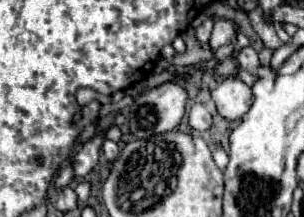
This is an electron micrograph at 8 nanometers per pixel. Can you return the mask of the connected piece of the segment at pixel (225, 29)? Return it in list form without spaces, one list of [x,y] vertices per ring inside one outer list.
[[[217,18],[215,20],[215,28],[211,32],[211,48],[217,50],[219,46],[231,42],[231,38],[235,36],[235,24],[231,20],[225,20],[225,18]]]

